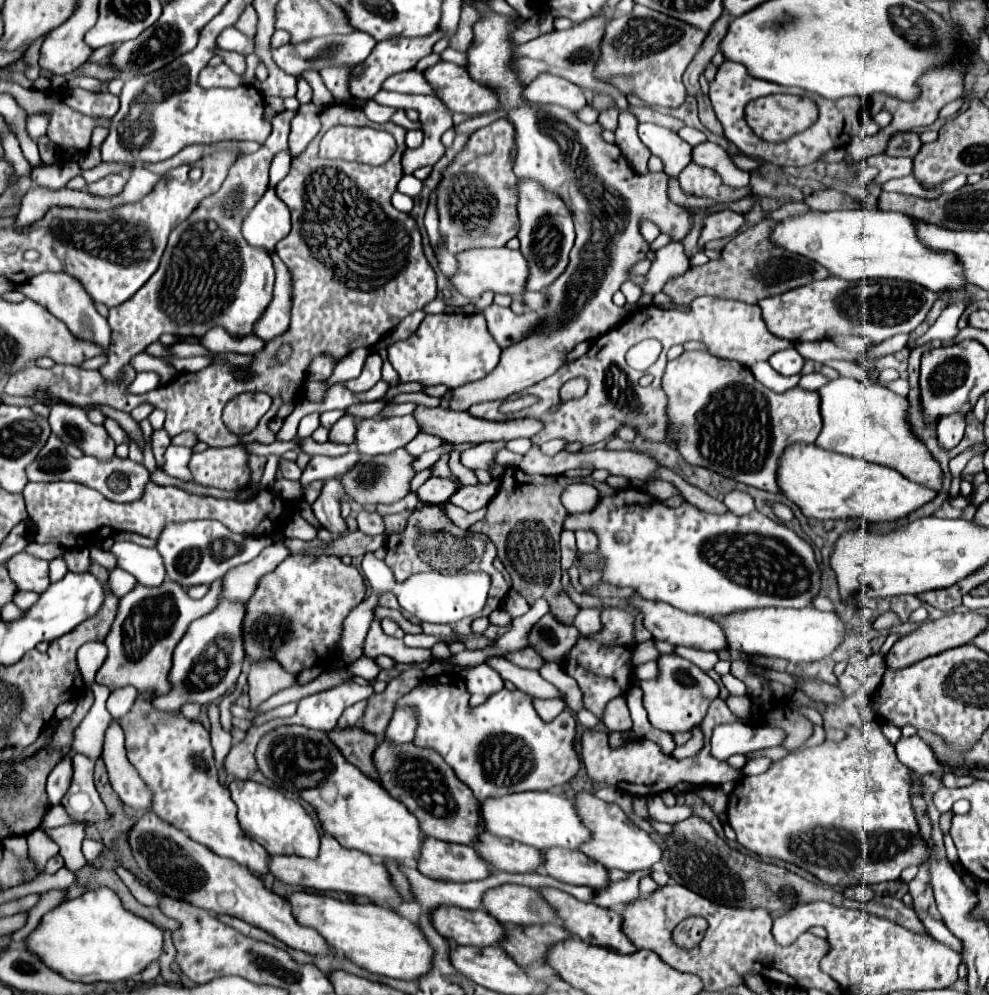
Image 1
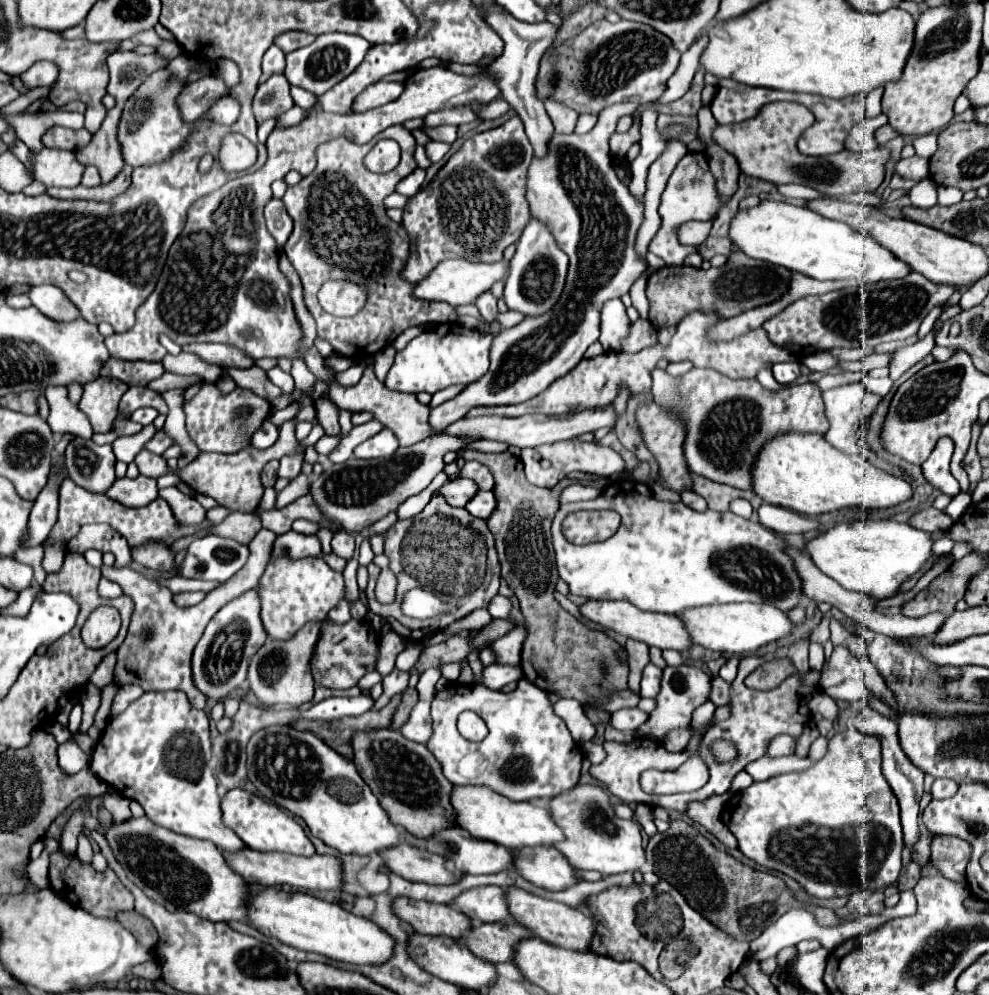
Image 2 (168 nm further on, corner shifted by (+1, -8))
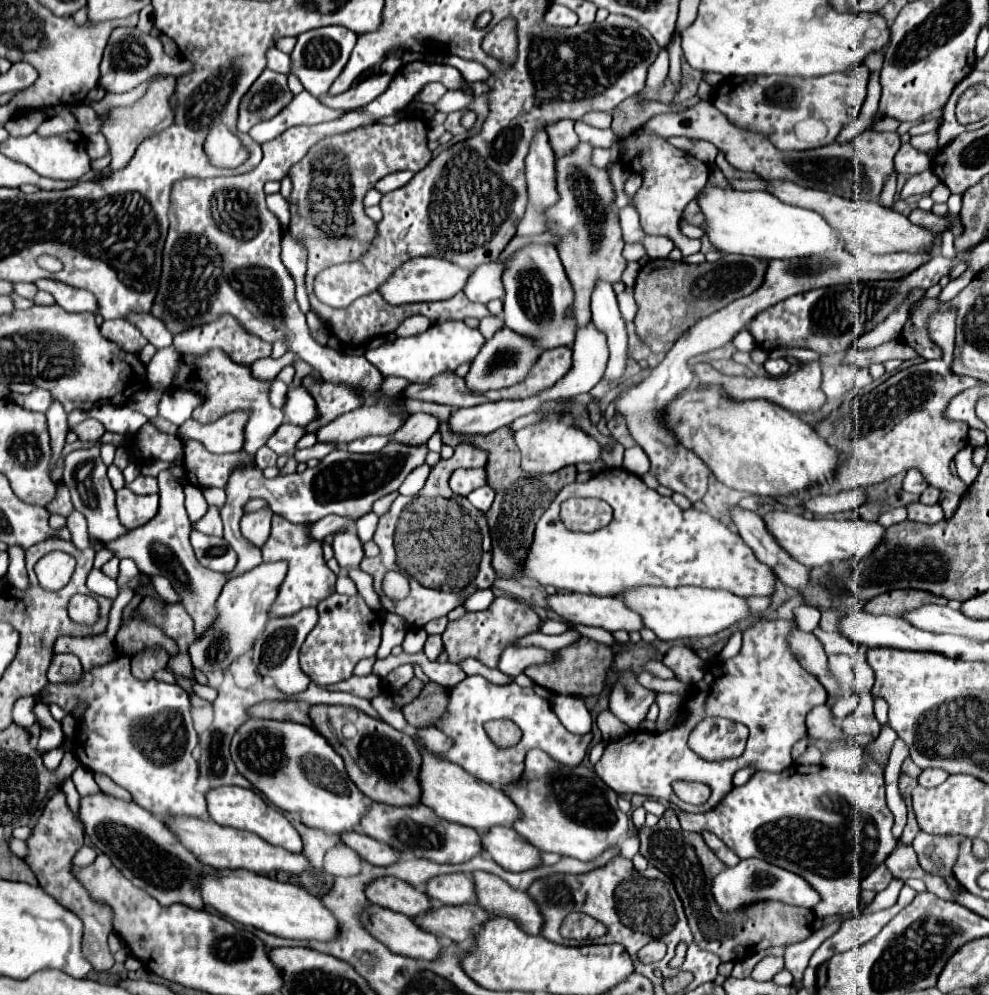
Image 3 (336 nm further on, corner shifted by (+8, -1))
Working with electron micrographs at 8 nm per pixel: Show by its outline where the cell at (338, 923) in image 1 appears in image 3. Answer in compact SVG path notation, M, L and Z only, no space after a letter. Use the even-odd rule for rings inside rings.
M244 869L220 871L202 881L202 897L206 897L206 905L212 905L228 919L234 919L242 925L252 925L276 937L304 941L336 941L340 937L340 923L318 897L300 885L280 883L266 875L256 875Z

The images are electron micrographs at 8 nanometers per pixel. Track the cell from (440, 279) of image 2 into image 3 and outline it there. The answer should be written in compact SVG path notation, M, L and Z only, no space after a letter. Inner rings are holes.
M416 257L404 263L400 269L394 271L394 275L380 285L382 297L392 303L392 305L404 305L404 303L418 303L418 301L442 301L454 297L458 291L464 289L470 269L464 269L448 259L438 259L438 257Z

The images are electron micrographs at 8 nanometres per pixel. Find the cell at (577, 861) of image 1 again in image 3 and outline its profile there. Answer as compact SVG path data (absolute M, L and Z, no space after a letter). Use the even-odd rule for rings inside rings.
M512 827L490 829L482 835L482 841L486 841L488 857L508 871L528 871L542 865L540 851Z

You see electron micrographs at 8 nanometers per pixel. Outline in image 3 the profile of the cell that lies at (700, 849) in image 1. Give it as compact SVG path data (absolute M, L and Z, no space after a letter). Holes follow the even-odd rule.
M668 809L656 827L640 829L640 853L648 859L652 867L662 869L666 873L682 903L688 917L688 925L694 935L694 943L700 949L718 953L722 961L742 961L754 955L758 949L766 949L772 945L788 945L804 941L812 933L812 923L816 919L812 909L788 905L782 901L756 901L742 905L732 913L724 913L712 895L712 879L726 869L722 861L708 849L700 833L684 831L678 823L678 817L672 809Z

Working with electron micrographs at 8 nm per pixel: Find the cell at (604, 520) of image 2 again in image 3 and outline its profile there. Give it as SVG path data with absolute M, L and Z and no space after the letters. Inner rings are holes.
M568 499L562 503L560 521L570 531L596 531L612 521L612 509L602 499Z

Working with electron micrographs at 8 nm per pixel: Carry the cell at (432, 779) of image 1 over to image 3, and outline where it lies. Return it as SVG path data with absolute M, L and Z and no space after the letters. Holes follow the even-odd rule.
M314 705L310 707L310 717L314 717L314 725L318 725L316 731L324 735L336 753L344 759L350 779L368 799L392 807L420 805L422 753L414 737L394 729L382 719L368 717L354 707Z

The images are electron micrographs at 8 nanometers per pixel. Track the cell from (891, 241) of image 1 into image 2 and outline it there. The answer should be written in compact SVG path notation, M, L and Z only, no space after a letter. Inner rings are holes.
M763 200L755 208L739 210L731 220L729 240L749 258L785 266L817 280L861 280L871 284L879 280L903 278L909 274L909 266L897 260L873 238L853 230L843 222L829 220L811 212L809 208L787 202Z

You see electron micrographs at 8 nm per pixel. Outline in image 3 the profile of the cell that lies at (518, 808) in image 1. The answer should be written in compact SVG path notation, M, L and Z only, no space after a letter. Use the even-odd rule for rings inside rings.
M422 749L424 765L422 765L422 803L438 817L444 817L450 823L466 825L478 829L478 833L486 833L496 825L514 825L522 817L522 811L510 801L502 789L496 789L474 775L466 773L460 765L450 765L448 761L434 761L434 755Z

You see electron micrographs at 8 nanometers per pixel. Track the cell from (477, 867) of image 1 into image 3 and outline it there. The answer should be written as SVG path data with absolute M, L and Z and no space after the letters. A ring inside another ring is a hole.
M342 833L342 843L348 845L350 849L354 849L364 861L372 863L372 865L394 865L400 859L400 851L396 851L394 847L390 847L388 843L380 843L364 833Z

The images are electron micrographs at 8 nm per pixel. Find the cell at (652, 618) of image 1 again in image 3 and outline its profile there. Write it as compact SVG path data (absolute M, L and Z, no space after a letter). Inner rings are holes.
M554 593L548 595L548 605L568 623L572 625L592 625L592 627L600 627L606 629L610 633L624 629L624 631L642 631L644 629L644 621L642 617L632 611L620 597L598 597L598 595L584 595L584 593Z

